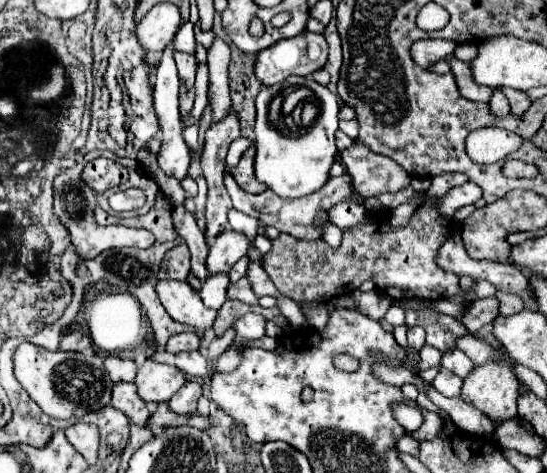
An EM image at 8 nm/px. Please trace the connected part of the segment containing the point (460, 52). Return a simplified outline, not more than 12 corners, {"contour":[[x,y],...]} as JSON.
{"contour":[[475,43],[456,46],[454,55],[469,63],[478,50]]}

